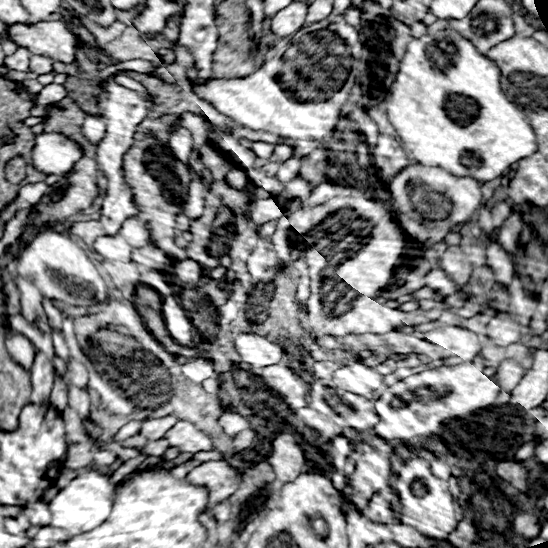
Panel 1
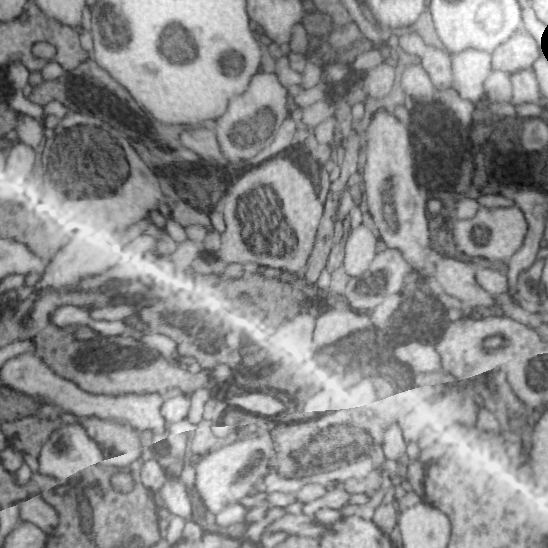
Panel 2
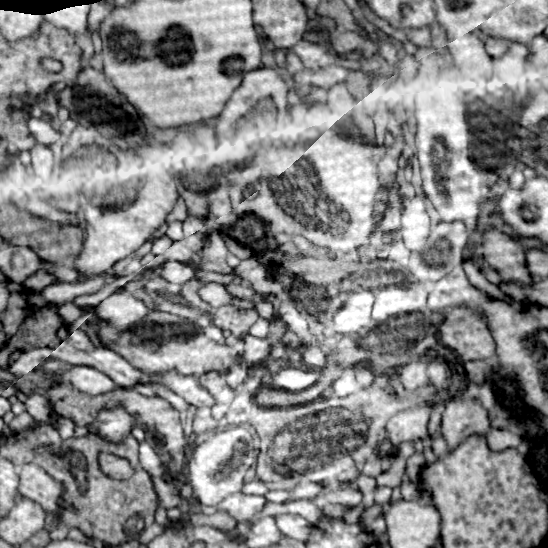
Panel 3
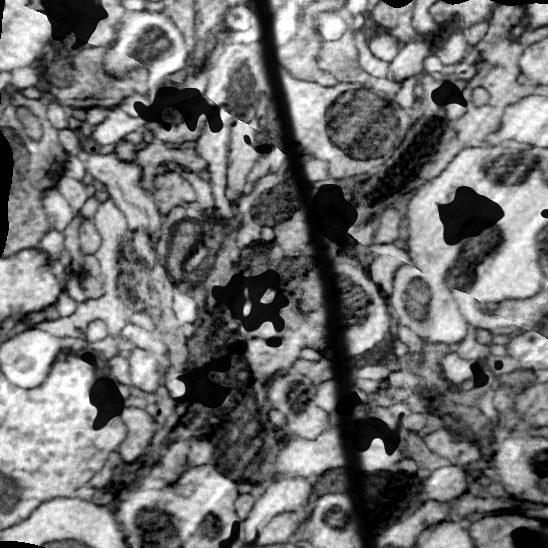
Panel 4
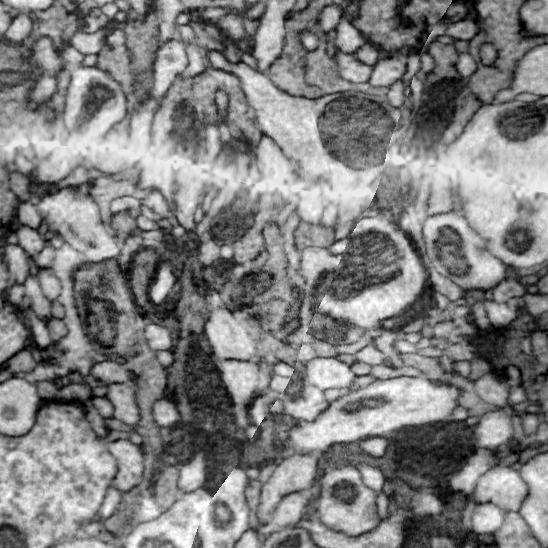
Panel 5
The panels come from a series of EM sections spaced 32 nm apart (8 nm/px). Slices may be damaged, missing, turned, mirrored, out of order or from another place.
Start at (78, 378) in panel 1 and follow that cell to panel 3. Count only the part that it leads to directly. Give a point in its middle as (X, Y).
(303, 490)

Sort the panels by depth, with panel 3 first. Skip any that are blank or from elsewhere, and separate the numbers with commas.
3, 1, 2, 5, 4

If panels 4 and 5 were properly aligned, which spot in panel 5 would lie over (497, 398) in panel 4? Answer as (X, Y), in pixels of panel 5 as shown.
(536, 336)

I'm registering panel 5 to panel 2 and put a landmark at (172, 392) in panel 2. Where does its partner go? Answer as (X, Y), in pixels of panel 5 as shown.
(172, 199)

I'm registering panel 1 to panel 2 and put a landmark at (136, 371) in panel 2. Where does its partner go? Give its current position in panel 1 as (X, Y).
(157, 189)

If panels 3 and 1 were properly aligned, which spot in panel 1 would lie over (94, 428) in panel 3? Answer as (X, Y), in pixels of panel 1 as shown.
(45, 141)

